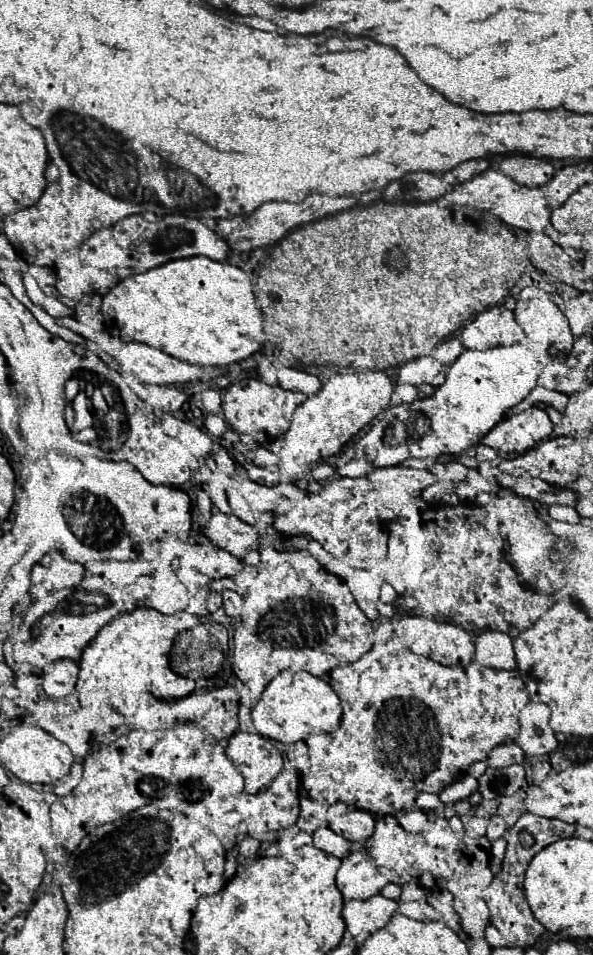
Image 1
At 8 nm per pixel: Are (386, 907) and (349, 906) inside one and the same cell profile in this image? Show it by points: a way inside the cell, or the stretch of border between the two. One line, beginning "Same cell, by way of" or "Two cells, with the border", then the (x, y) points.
Same cell, by way of (366, 908)

